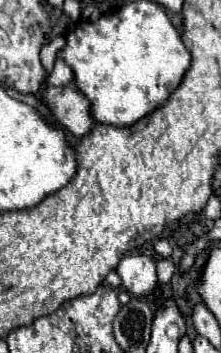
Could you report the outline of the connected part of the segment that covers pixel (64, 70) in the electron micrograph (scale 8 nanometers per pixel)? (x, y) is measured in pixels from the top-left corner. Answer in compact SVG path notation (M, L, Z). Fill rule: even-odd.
M55 57L55 65L47 79L47 85L67 85L71 81L73 81L73 69L61 57Z

